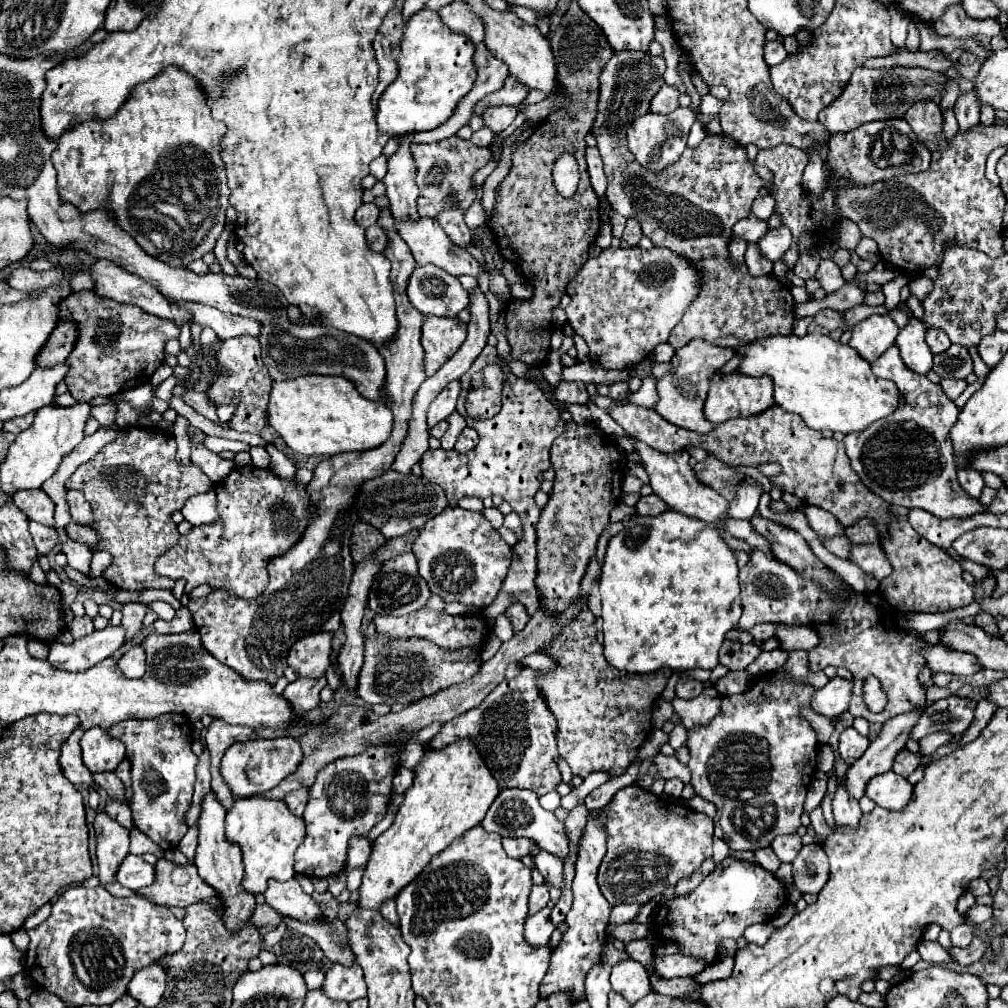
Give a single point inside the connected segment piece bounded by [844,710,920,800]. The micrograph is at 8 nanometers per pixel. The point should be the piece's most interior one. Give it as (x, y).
(878, 758)

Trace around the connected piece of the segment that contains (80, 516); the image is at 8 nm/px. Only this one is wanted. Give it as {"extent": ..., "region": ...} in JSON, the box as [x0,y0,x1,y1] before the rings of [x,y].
{"extent":[66,490,94,526],"region":[[[68,490],[66,500],[68,500],[68,504],[70,504],[70,516],[72,516],[72,520],[74,520],[76,524],[82,524],[82,526],[92,524],[92,520],[94,520],[94,512],[92,512],[90,504],[84,500],[82,492]]]}

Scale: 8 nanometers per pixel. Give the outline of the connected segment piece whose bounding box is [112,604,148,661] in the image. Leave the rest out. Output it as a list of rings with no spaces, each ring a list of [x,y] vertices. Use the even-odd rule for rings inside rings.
[[[124,604],[122,606],[122,628],[126,632],[126,642],[114,654],[113,658],[116,661],[126,653],[130,648],[136,645],[134,637],[142,630],[142,618],[146,614],[148,606],[146,604]]]

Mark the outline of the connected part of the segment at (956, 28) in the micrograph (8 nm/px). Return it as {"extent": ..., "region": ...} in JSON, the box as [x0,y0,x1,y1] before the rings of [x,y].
{"extent":[934,4,1000,38],"region":[[[960,4],[946,8],[944,16],[934,24],[934,32],[938,36],[952,36],[952,38],[970,38],[970,36],[998,36],[1000,24],[994,18],[974,20],[970,18]]]}

